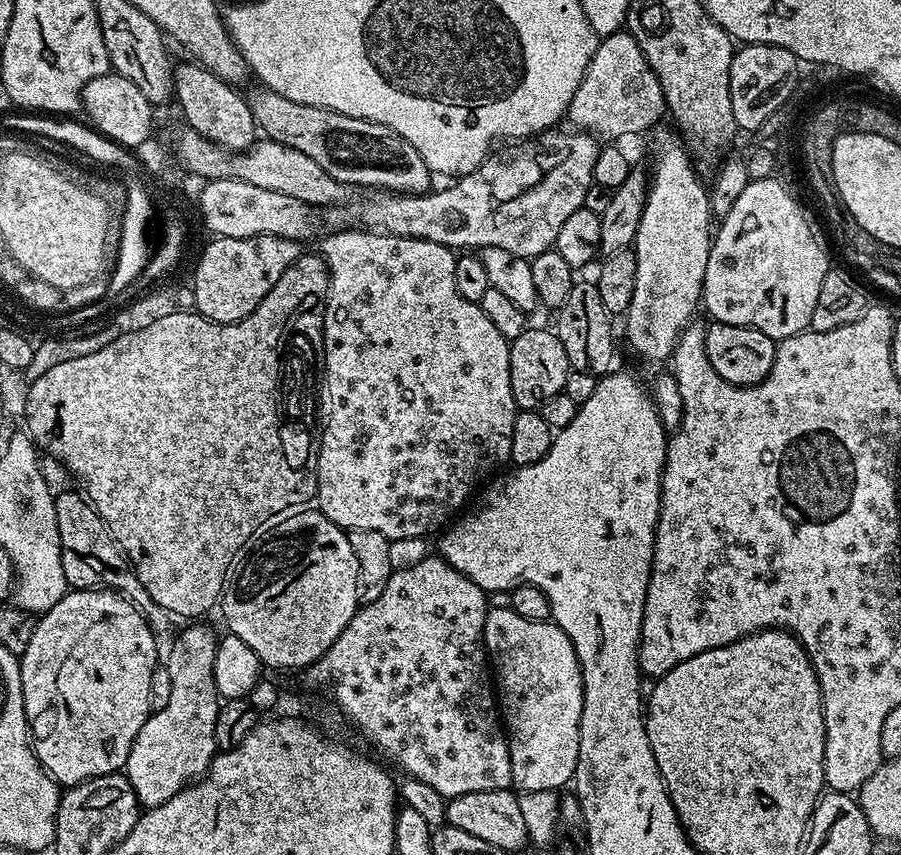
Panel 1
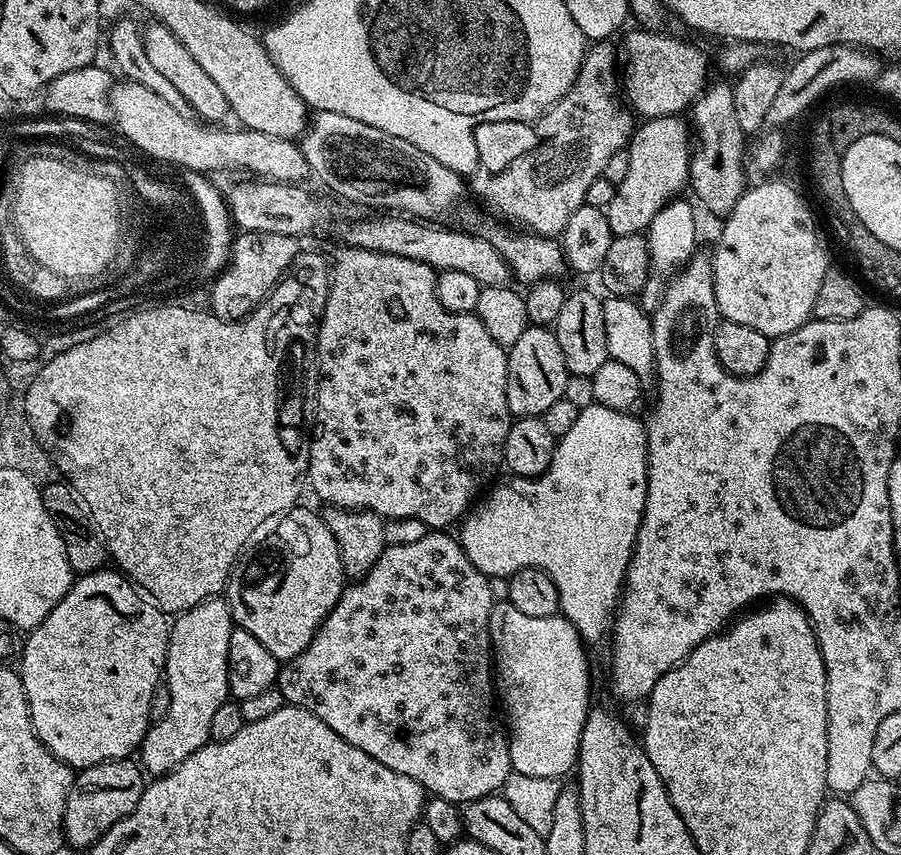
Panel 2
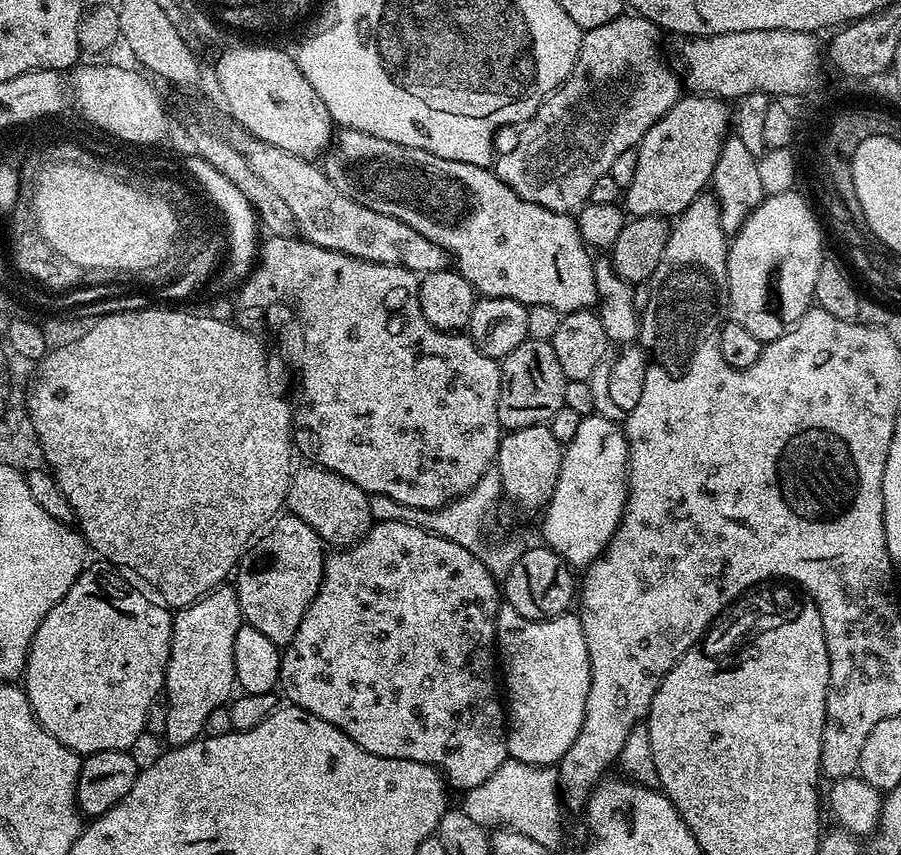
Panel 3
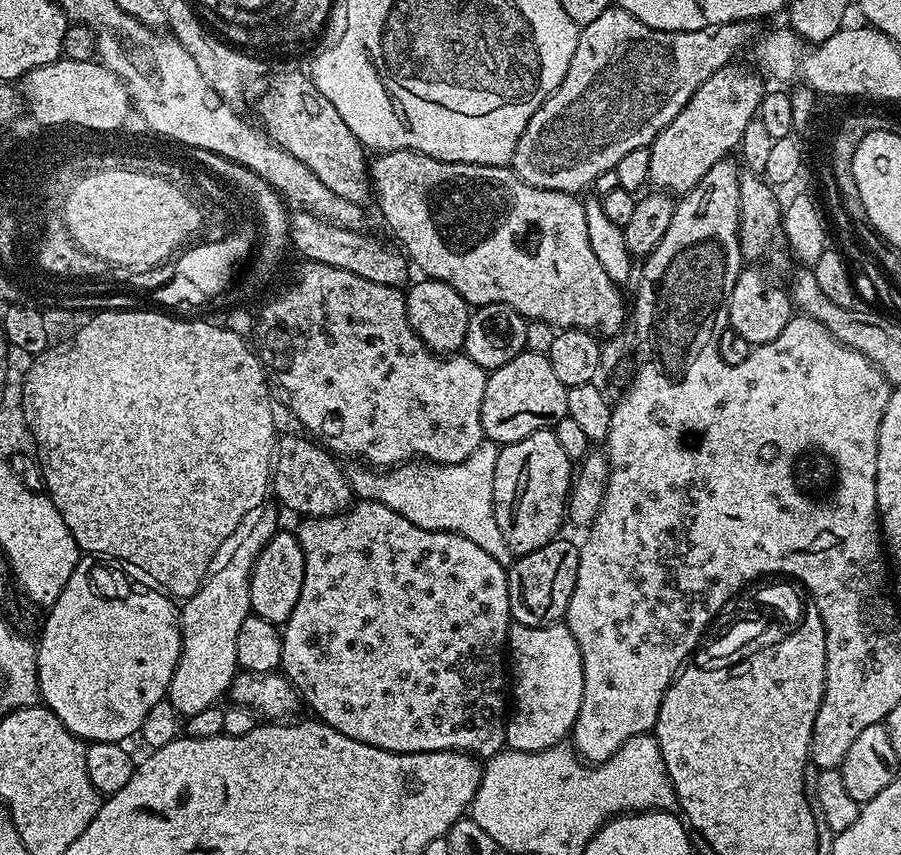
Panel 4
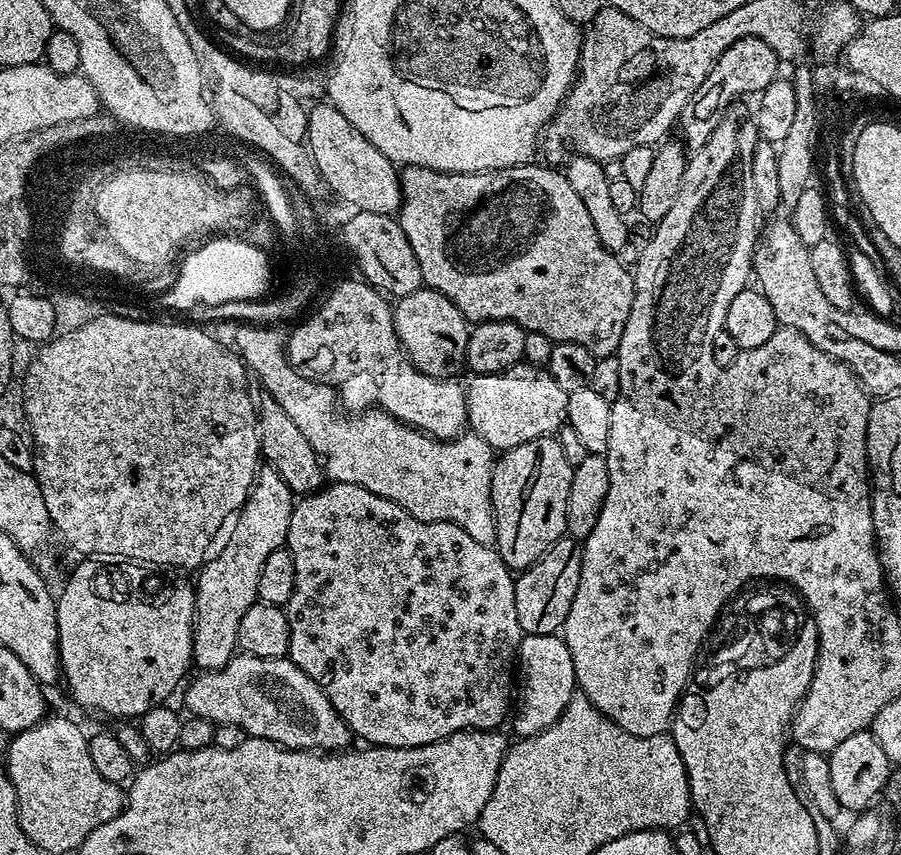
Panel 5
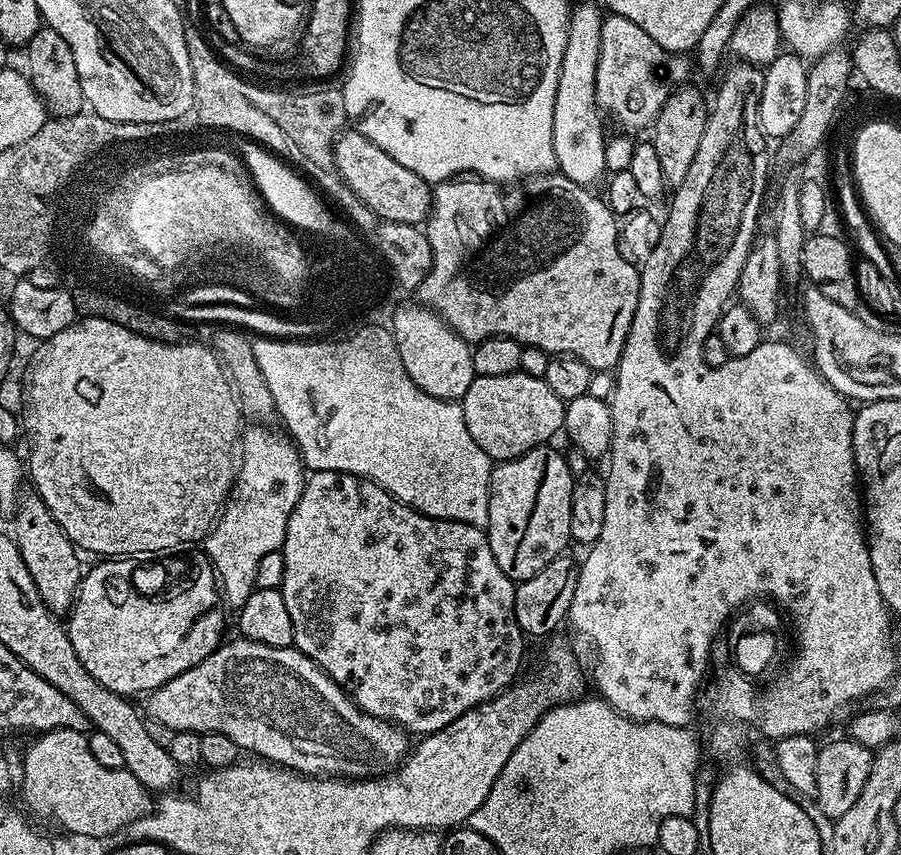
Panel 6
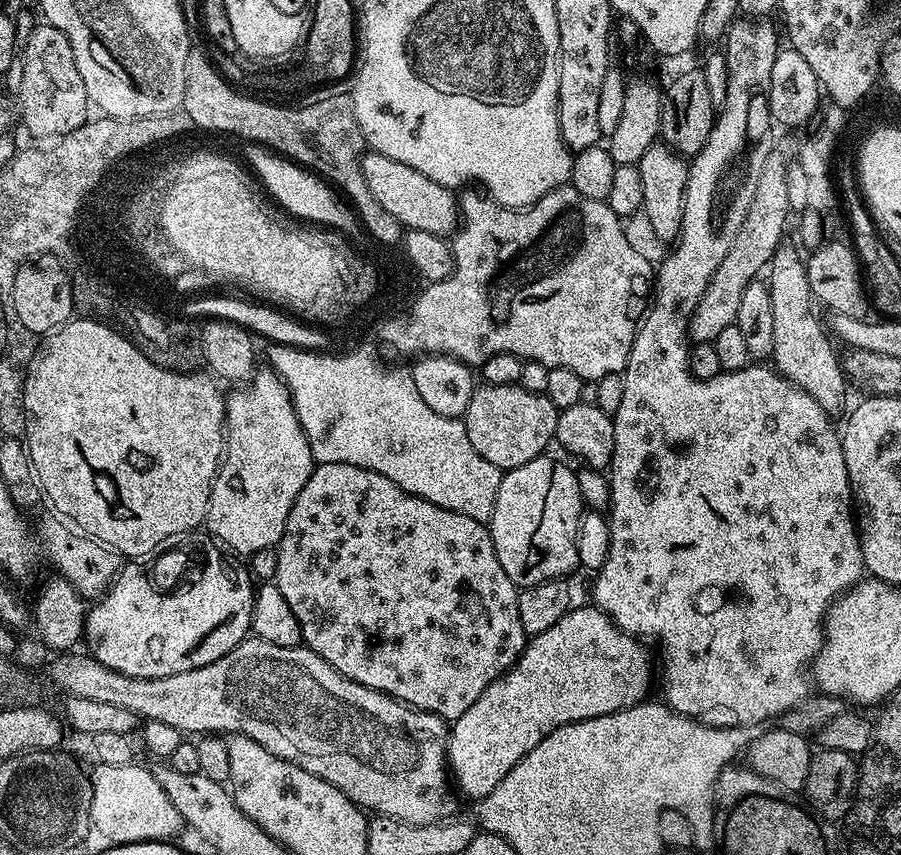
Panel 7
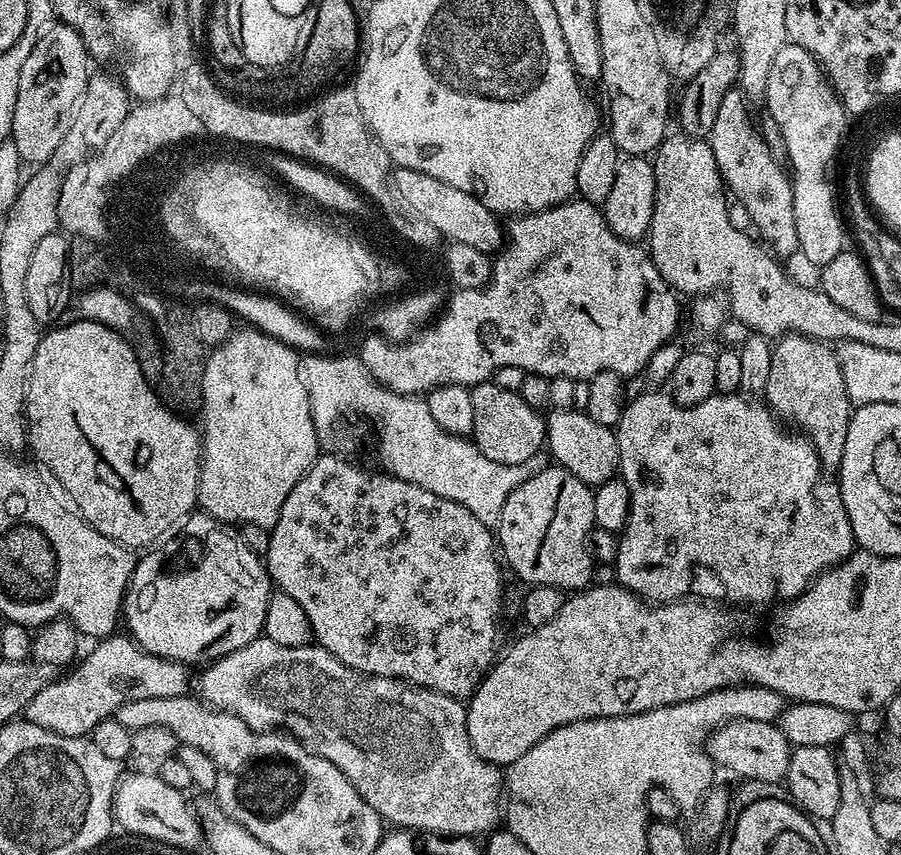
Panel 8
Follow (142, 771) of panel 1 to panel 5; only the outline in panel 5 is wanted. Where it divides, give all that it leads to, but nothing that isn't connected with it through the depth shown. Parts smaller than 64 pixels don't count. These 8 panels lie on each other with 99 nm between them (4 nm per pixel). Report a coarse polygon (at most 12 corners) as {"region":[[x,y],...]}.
{"region":[[261,467],[194,583],[192,659],[221,668],[287,545],[294,494]]}

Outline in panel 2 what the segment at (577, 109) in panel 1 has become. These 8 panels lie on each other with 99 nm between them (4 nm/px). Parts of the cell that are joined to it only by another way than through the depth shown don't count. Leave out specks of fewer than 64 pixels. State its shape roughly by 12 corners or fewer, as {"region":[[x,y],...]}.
{"region":[[664,30],[623,33],[622,96],[644,120],[687,113],[707,54]]}

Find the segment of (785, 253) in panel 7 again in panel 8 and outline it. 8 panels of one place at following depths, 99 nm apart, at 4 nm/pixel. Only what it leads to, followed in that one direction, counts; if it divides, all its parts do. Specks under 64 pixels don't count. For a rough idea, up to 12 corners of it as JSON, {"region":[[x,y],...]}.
{"region":[[799,332],[772,346],[762,400],[839,469],[854,405],[840,359]]}

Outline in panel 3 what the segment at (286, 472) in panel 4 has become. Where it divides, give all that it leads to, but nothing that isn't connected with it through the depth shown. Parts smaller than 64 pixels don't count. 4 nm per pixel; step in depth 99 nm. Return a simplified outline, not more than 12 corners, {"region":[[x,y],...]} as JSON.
{"region":[[297,467],[287,511],[325,545],[371,530],[368,493],[330,470]]}

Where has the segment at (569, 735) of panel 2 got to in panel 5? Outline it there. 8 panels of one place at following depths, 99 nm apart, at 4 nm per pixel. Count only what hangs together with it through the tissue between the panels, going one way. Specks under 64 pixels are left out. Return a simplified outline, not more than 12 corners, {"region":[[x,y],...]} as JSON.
{"region":[[521,635],[516,736],[556,722],[577,695],[559,635]]}

